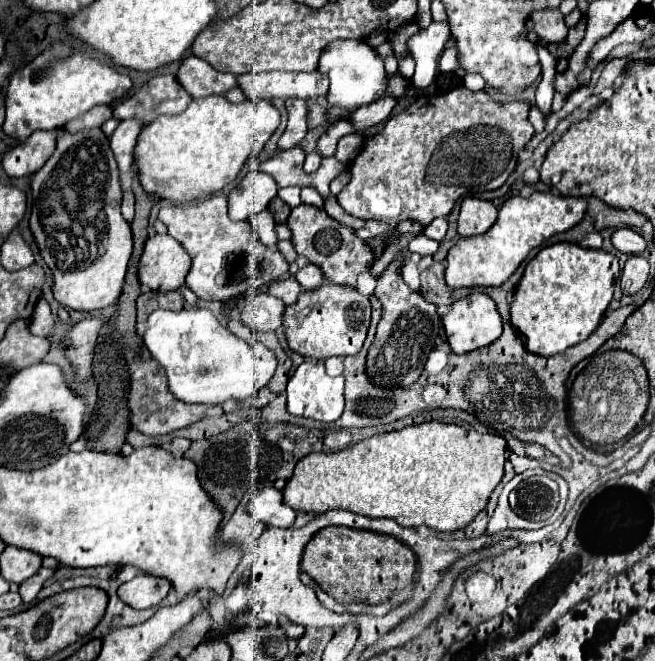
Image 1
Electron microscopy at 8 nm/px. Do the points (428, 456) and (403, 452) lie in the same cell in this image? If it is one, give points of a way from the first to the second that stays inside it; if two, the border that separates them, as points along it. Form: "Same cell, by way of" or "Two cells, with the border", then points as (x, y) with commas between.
Same cell, by way of (415, 454)

